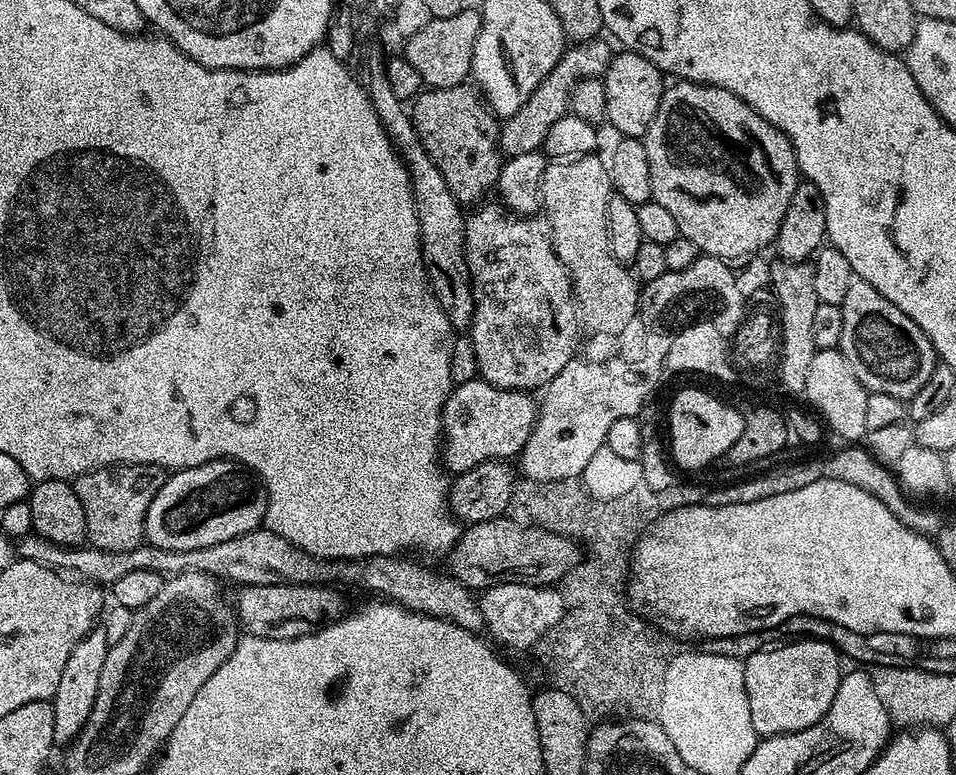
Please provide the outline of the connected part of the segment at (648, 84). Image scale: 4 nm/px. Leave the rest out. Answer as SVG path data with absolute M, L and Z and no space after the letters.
M620 50L613 55L602 77L606 86L606 120L620 131L621 137L642 138L658 114L658 102L666 87L665 73L654 66L642 54Z

